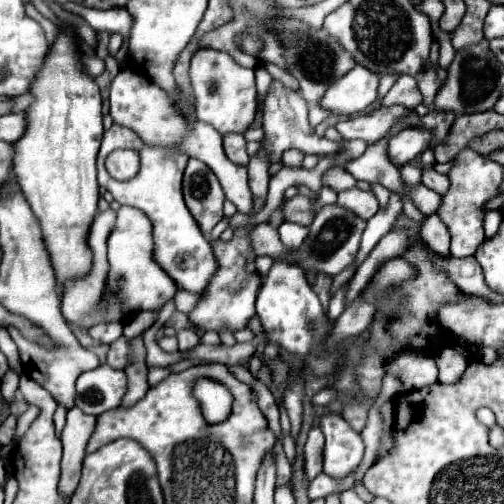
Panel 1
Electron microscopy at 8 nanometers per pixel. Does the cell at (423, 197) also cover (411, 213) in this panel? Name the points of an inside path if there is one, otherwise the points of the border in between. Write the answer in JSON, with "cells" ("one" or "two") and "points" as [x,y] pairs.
{"cells":"two","points":[[408,194],[418,210],[425,215],[425,218]]}

